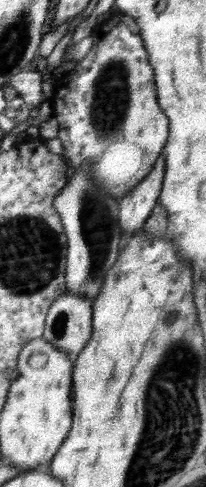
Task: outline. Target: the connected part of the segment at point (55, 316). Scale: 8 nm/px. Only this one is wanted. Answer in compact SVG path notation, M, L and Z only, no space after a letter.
M68 291L48 310L43 338L76 357L91 341L93 329L94 301Z

